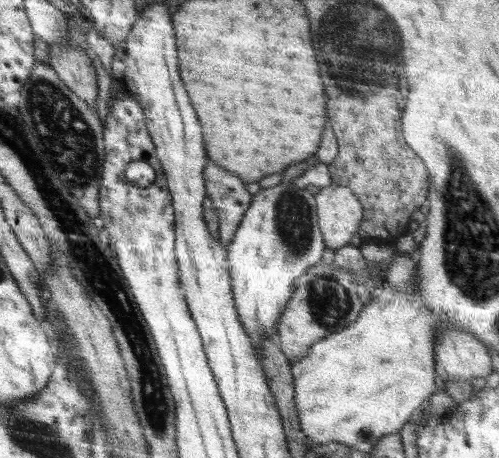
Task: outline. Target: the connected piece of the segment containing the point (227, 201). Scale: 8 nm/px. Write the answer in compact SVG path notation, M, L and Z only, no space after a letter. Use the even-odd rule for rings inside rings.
M207 161L205 170L207 196L212 200L221 223L220 243L227 246L234 237L243 215L250 207L253 194L249 193L235 174Z

